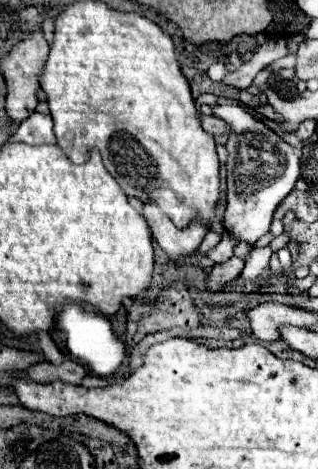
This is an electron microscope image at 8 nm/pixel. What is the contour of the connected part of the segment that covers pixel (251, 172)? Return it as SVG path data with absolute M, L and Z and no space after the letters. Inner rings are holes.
M216 105L214 113L224 119L232 133L226 143L228 149L228 205L224 213L224 227L234 233L240 241L254 245L262 235L270 231L272 215L284 197L294 189L300 177L300 155L298 149L288 145L260 119L252 117L240 105Z

